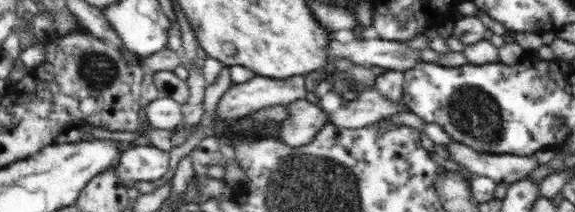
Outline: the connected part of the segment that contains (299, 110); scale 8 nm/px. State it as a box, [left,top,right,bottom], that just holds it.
[280,98,327,147]

